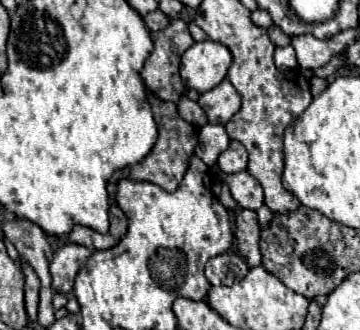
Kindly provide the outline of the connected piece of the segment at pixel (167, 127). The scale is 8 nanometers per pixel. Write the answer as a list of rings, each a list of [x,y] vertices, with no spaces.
[[[148,93],[148,101],[150,101],[150,107],[152,107],[152,113],[154,113],[154,119],[158,123],[158,141],[156,145],[152,147],[152,151],[140,161],[136,163],[132,169],[130,169],[130,175],[134,179],[140,179],[140,181],[150,181],[158,187],[162,187],[164,191],[172,193],[178,189],[188,165],[190,165],[190,157],[198,145],[198,129],[190,123],[186,123],[178,113],[176,113],[176,105],[174,103],[164,103],[162,99],[158,99],[156,95]]]

